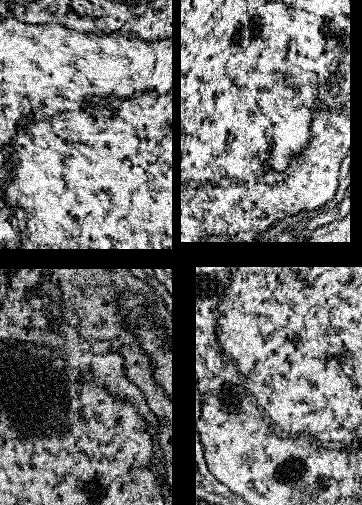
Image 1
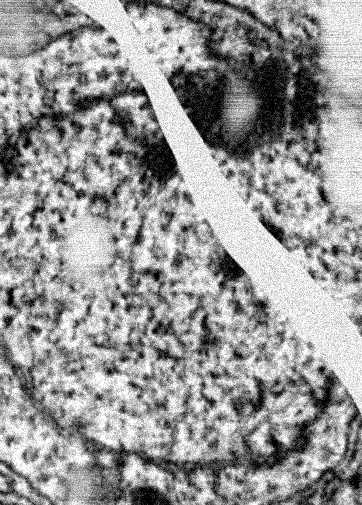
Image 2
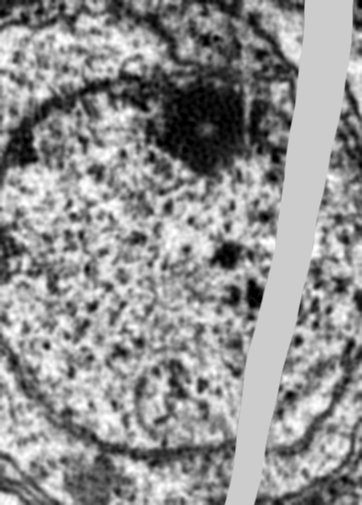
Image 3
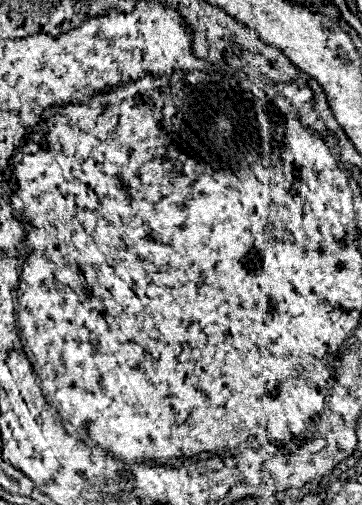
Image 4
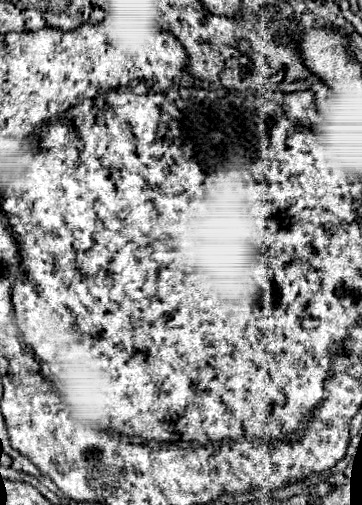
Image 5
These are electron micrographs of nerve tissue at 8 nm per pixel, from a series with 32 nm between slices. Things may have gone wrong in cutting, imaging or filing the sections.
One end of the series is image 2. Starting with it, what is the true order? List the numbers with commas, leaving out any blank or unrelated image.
2, 4, 3, 5, 1

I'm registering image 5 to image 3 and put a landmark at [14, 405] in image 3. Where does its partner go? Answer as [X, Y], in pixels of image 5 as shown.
[35, 406]

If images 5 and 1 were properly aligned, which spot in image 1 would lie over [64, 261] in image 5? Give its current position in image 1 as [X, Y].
[267, 274]

